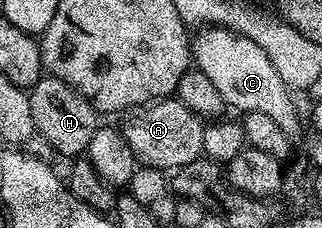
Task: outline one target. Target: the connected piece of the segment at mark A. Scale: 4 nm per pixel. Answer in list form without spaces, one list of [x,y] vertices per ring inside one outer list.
[[[175,99],[149,101],[147,105],[137,105],[123,114],[122,132],[130,151],[134,151],[141,166],[175,171],[194,163],[204,152],[205,122],[199,113],[190,111],[182,102]]]

